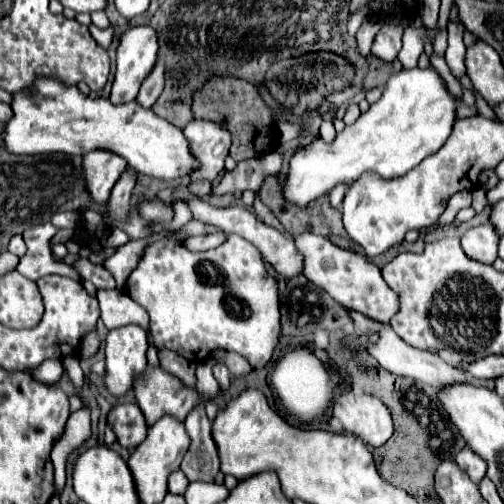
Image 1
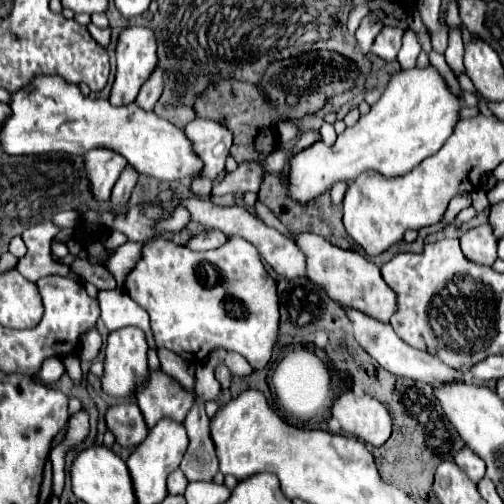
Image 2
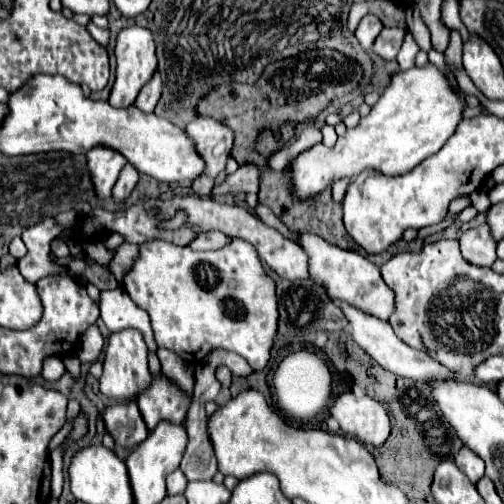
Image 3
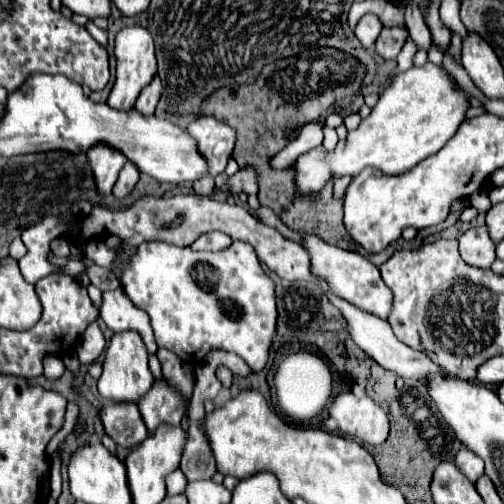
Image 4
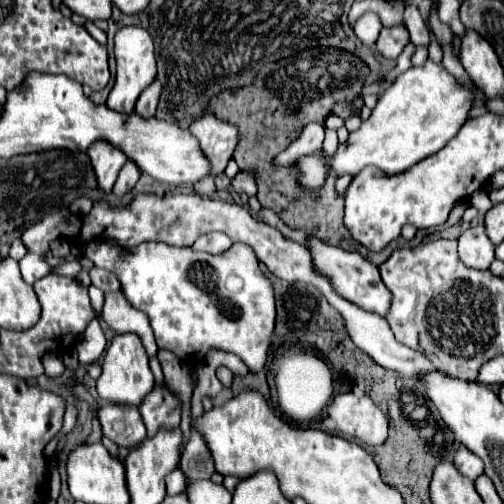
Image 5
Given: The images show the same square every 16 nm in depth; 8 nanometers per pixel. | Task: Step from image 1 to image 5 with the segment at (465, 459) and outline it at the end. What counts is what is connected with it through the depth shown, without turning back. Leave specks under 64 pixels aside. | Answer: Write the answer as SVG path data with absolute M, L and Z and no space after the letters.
M460 446L460 448L456 450L454 466L456 466L456 470L458 470L462 476L466 476L466 478L470 478L470 480L476 480L476 478L484 472L482 460L476 458L476 456L474 456L468 448L464 448L464 446Z

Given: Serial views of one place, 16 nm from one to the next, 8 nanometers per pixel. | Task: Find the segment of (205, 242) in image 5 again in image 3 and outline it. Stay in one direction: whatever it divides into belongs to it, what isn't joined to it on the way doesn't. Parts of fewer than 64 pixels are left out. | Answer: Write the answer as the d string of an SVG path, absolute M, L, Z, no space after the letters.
M206 232L206 234L200 234L192 244L190 248L192 250L218 250L218 248L224 248L224 244L228 244L228 236L224 236L222 232Z

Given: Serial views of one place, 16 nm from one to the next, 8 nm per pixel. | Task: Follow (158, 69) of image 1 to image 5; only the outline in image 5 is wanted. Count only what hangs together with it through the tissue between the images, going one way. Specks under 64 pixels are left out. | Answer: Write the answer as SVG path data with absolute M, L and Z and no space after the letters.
M156 80L154 84L150 84L150 86L140 94L140 98L138 98L138 102L136 102L136 112L138 112L138 116L150 118L150 116L156 114L156 104L158 104L158 98L160 98L160 90L162 90L162 86L160 86L160 82Z

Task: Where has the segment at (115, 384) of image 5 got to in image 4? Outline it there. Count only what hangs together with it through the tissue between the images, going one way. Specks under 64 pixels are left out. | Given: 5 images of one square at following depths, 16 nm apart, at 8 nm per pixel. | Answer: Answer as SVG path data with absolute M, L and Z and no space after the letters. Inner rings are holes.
M136 332L114 334L106 348L106 358L102 362L102 376L98 378L98 394L106 400L122 404L138 404L142 396L152 388L152 382L154 376L148 368L148 353L141 336ZM118 396L130 396L130 398L118 398Z

